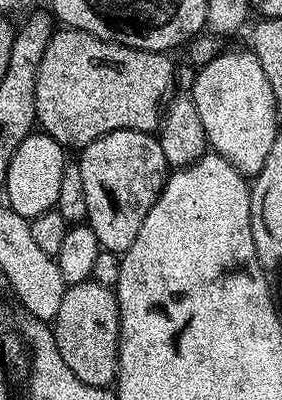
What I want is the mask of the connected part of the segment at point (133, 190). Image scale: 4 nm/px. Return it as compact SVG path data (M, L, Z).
M139 129L105 133L83 147L77 163L84 178L84 195L88 199L86 221L90 230L103 250L126 253L136 243L136 231L140 231L144 215L152 211L152 203L156 203L166 184L168 166L157 136L153 132L141 133Z

